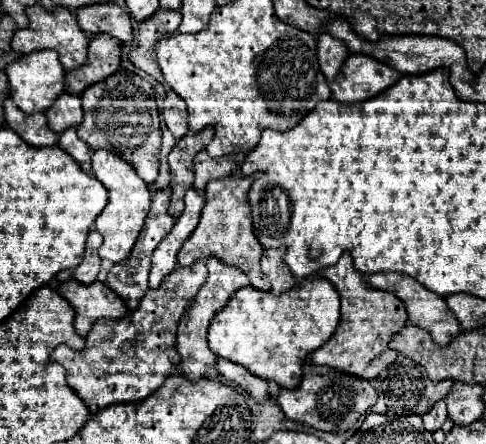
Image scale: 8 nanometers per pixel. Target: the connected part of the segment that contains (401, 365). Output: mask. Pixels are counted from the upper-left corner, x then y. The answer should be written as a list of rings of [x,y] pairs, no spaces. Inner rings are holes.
[[[399,355],[395,359],[395,363],[391,363],[385,371],[385,377],[381,381],[381,391],[385,395],[385,403],[389,409],[395,409],[399,413],[417,413],[417,415],[423,415],[427,413],[439,399],[443,399],[449,389],[451,389],[453,381],[439,381],[439,383],[433,383],[429,381],[427,373],[425,373],[425,367],[417,365],[413,359],[405,357],[405,355]]]

